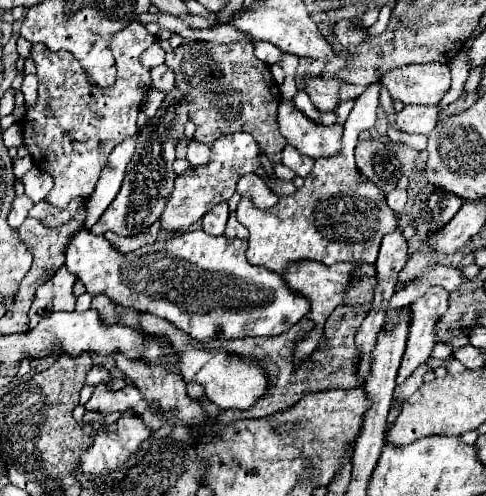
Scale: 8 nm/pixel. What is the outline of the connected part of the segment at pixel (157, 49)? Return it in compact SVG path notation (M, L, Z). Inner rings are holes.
M157 40L149 46L149 50L145 50L145 52L141 54L141 62L143 62L147 68L159 66L163 60L165 60L165 50L159 46Z

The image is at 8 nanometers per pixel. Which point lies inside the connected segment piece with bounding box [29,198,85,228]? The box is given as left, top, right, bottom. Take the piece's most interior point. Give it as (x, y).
(43, 211)

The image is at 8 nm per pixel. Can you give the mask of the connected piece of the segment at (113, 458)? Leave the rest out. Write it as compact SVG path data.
M123 412L115 424L103 430L95 430L89 424L83 426L83 432L93 438L93 444L81 456L81 472L101 474L105 470L115 470L133 456L145 438L149 438L151 428L145 428L145 422L131 414L133 412Z

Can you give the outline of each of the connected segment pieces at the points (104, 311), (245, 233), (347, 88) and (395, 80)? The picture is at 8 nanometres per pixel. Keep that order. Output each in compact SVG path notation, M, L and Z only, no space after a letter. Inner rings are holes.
M105 294L101 296L95 296L93 302L91 302L91 308L95 308L99 312L99 318L105 326L113 326L115 324L115 308L113 304L109 302L109 298Z
M231 212L223 236L225 236L225 238L239 238L239 240L243 238L243 240L247 240L247 238L249 238L249 230L247 230L247 228L237 220L237 216Z
M341 80L341 88L339 88L339 100L341 102L345 102L345 100L353 100L353 98L357 98L363 90L366 89L366 86L353 86L353 84L349 84L349 82L345 82L345 80Z
M431 62L389 70L379 84L403 104L439 104L449 90L451 76L447 64Z

